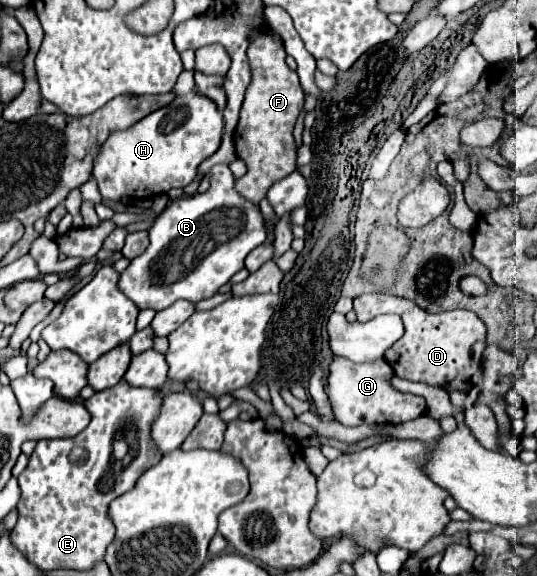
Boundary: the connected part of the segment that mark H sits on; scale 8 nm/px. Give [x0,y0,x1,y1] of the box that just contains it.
[93,71,223,201]

